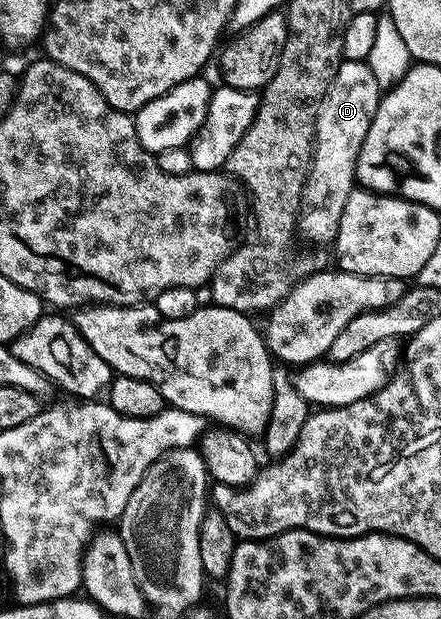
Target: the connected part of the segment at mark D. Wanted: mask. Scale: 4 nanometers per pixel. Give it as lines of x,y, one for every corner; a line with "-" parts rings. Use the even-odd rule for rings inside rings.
345,60
340,64
337,76
319,106
315,151
311,157
311,171
303,189
302,206
299,209
300,229
311,236
312,243
334,243
341,224
341,212
345,209
345,200
349,200
349,192
357,186
357,158
361,146
365,144
369,124
373,124
380,97
377,79
366,62

